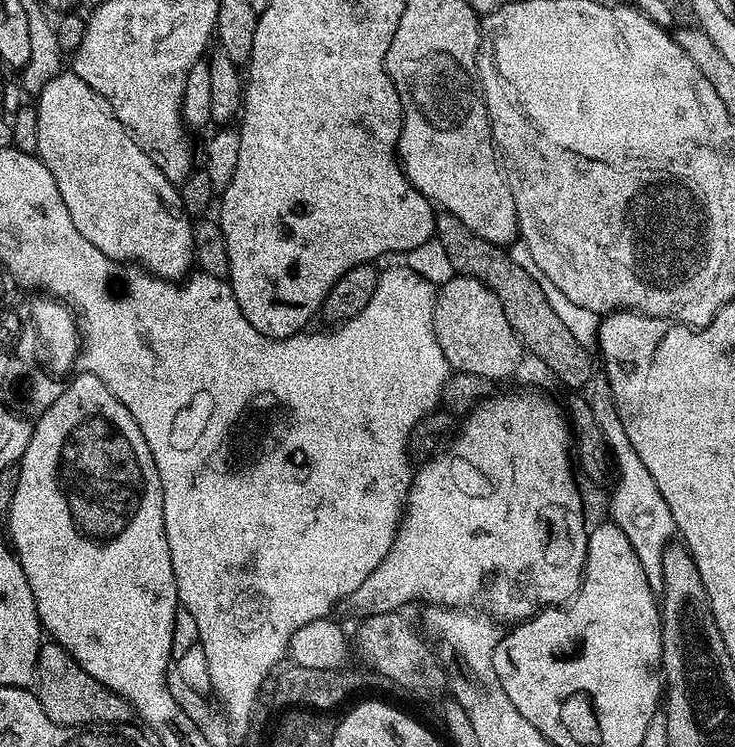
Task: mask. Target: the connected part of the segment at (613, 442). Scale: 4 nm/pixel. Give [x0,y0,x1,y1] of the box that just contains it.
[586,382,676,589]

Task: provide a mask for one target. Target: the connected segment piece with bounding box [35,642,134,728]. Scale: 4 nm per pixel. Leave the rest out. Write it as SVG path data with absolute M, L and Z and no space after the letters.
M55 642L40 645L35 687L42 702L42 710L46 710L48 717L71 728L93 724L124 724L134 716L132 705L114 694L114 690L102 686L102 682L90 678L90 674L86 674L86 670L78 666L76 659Z

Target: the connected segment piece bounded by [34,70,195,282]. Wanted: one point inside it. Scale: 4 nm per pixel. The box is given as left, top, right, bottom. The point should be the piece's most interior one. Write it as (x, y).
(118, 200)

